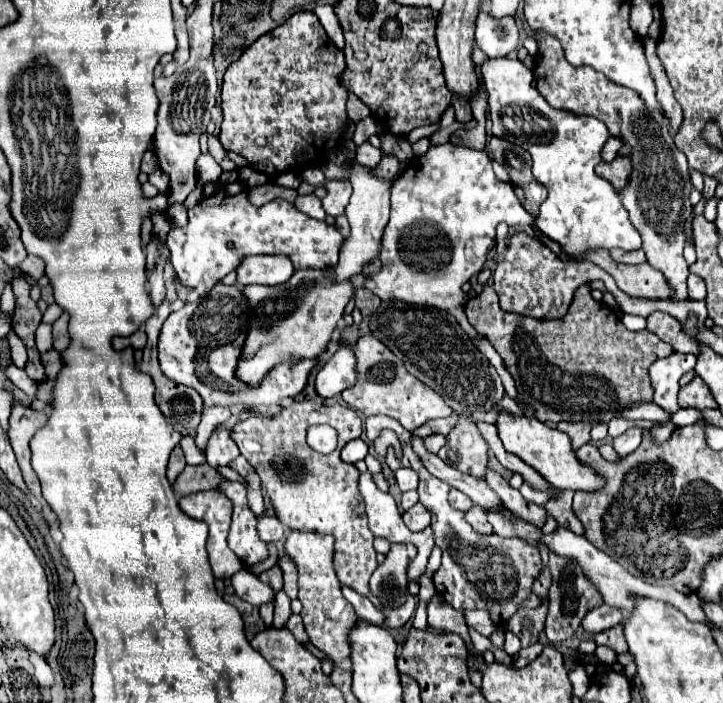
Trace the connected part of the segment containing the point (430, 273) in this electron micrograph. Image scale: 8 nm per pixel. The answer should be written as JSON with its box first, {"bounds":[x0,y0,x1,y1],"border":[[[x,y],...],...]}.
{"bounds":[351,143,533,401],"border":[[[453,143],[433,145],[423,157],[413,159],[405,173],[395,179],[391,191],[391,219],[383,231],[379,251],[381,271],[369,277],[361,273],[351,277],[353,287],[367,289],[383,301],[399,299],[451,313],[501,375],[507,395],[519,401],[515,381],[509,371],[505,371],[502,358],[467,320],[465,305],[469,293],[463,291],[463,285],[471,275],[481,271],[487,253],[495,243],[497,223],[533,225],[533,215],[523,209],[513,187],[495,177],[493,161],[487,151],[475,151]]]}

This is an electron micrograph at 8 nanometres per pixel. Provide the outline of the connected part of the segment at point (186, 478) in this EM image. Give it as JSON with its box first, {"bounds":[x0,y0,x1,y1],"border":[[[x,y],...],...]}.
{"bounds":[173,463,223,497],"border":[[[209,463],[203,465],[187,465],[183,469],[183,473],[175,479],[173,489],[177,497],[185,497],[189,493],[197,493],[203,491],[203,485],[217,485],[223,477],[217,473],[217,469],[213,469]]]}

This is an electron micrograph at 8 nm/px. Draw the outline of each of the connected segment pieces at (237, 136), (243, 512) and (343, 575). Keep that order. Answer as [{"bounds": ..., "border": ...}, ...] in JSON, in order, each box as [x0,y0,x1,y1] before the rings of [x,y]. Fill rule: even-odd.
[{"bounds":[219,11,349,175],"border":[[[313,11],[293,13],[283,25],[261,35],[245,53],[229,65],[223,77],[223,125],[219,141],[227,151],[245,157],[253,169],[279,175],[287,169],[307,169],[317,167],[327,161],[327,149],[339,145],[341,133],[347,127],[345,101],[349,91],[341,83],[341,73],[345,71],[345,57],[327,37],[323,25]]]},{"bounds":[217,481,267,565],"border":[[[223,481],[217,487],[233,503],[233,523],[229,529],[229,547],[231,551],[247,565],[257,565],[267,557],[267,543],[257,535],[257,517],[247,509],[245,485],[239,481]]]},{"bounds":[235,399,417,629],"border":[[[291,399],[291,403],[289,403],[287,407],[283,407],[283,409],[281,409],[281,413],[277,413],[277,415],[275,415],[275,417],[271,417],[271,419],[267,419],[267,417],[251,417],[251,419],[247,419],[247,421],[241,421],[241,423],[239,423],[237,427],[235,427],[235,443],[239,445],[239,451],[241,451],[241,455],[243,455],[243,457],[245,457],[245,459],[247,459],[249,463],[251,463],[251,467],[253,467],[253,469],[257,471],[257,475],[261,477],[261,485],[263,485],[263,489],[267,491],[267,495],[271,497],[271,503],[273,503],[273,509],[275,509],[275,517],[277,517],[277,519],[281,521],[281,525],[283,525],[283,527],[287,527],[287,529],[291,529],[291,531],[313,531],[313,533],[321,533],[321,535],[333,535],[333,537],[337,539],[337,541],[335,541],[335,571],[337,571],[337,577],[339,577],[339,581],[341,581],[343,585],[347,585],[347,587],[355,589],[357,593],[361,593],[361,595],[369,597],[369,599],[373,602],[374,605],[379,604],[379,607],[381,608],[382,612],[385,615],[385,623],[384,623],[385,628],[399,629],[399,627],[403,627],[403,625],[405,625],[405,623],[407,623],[407,621],[409,621],[409,619],[413,617],[413,613],[415,613],[415,607],[417,607],[417,601],[415,601],[415,597],[413,597],[413,595],[409,595],[409,593],[407,593],[407,601],[405,601],[405,603],[403,603],[401,607],[391,608],[380,605],[381,602],[377,599],[377,597],[373,597],[373,595],[371,595],[371,591],[369,591],[369,577],[371,577],[371,573],[373,573],[373,571],[375,571],[375,567],[377,567],[377,551],[373,549],[373,533],[371,533],[371,529],[369,529],[369,525],[367,525],[367,513],[365,513],[365,505],[363,505],[363,497],[361,497],[361,493],[359,493],[359,487],[357,487],[357,485],[359,485],[359,475],[361,475],[361,473],[357,471],[357,467],[355,467],[355,465],[347,465],[347,463],[345,463],[345,461],[343,461],[341,457],[339,457],[339,453],[341,453],[341,449],[345,447],[345,443],[347,443],[347,441],[351,441],[351,439],[355,439],[355,437],[359,437],[359,435],[361,435],[361,431],[363,431],[363,421],[361,421],[361,417],[359,417],[359,415],[357,415],[357,413],[355,413],[353,409],[349,409],[349,407],[345,407],[345,405],[323,405],[323,403],[319,403],[319,401],[293,401],[293,399]],[[319,423],[331,423],[331,427],[339,431],[339,445],[337,445],[337,449],[335,449],[335,451],[333,451],[331,455],[321,455],[321,453],[313,451],[313,449],[311,449],[311,447],[307,445],[307,441],[305,441],[305,433],[307,433],[307,427],[309,427],[309,425],[319,425]]]}]

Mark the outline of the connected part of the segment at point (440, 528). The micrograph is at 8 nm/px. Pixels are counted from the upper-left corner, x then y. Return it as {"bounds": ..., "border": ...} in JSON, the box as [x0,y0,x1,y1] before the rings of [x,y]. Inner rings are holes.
{"bounds":[365,415,541,623],"border":[[[373,415],[365,419],[365,433],[373,435],[381,429],[393,429],[403,445],[403,457],[399,459],[399,467],[411,467],[419,473],[419,501],[431,511],[431,527],[435,531],[435,545],[443,551],[443,563],[435,571],[433,581],[437,593],[451,603],[455,609],[487,609],[493,623],[505,623],[515,615],[517,609],[529,607],[535,609],[541,605],[541,599],[533,593],[533,583],[541,573],[541,557],[535,545],[529,545],[517,537],[499,537],[495,533],[483,535],[477,533],[467,521],[465,513],[457,511],[449,505],[447,493],[449,485],[437,477],[433,477],[417,457],[411,447],[411,433],[395,419],[385,415]]]}

